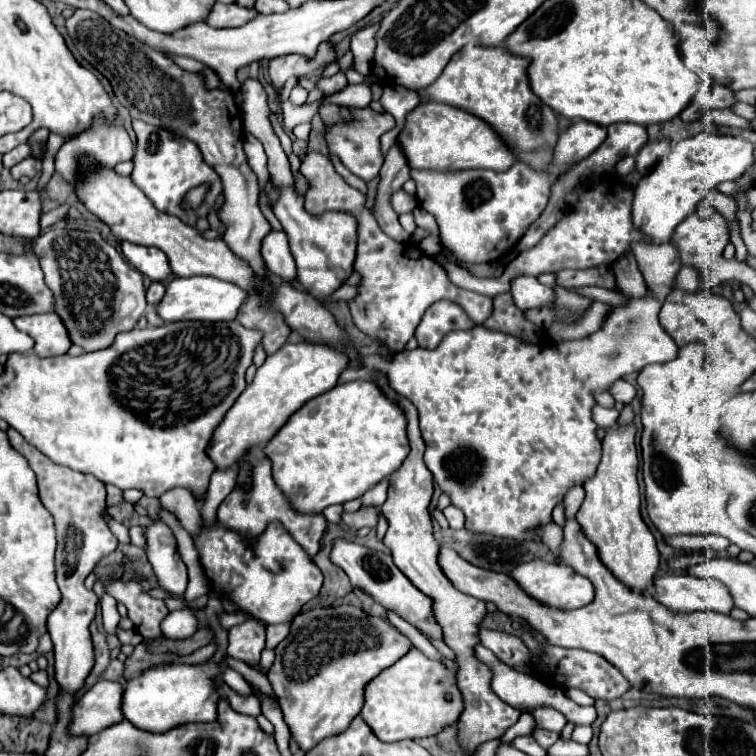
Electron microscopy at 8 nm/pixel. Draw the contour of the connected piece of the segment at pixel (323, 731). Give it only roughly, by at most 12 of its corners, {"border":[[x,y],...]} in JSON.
{"border":[[352,605],[298,613],[266,673],[304,753],[410,647]]}

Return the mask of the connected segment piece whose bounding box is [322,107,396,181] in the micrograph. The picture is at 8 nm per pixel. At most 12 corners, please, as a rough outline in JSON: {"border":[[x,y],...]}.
{"border":[[348,107],[350,121],[324,123],[328,151],[364,181],[382,167],[390,113]]}

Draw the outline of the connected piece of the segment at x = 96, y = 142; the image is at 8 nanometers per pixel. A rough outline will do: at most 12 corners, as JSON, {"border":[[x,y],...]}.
{"border":[[98,117],[86,133],[70,139],[56,155],[56,173],[94,157],[114,169],[134,157],[122,125]]}

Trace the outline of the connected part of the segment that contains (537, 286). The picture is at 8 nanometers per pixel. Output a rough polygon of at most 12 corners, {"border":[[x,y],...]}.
{"border":[[514,277],[512,297],[522,309],[556,303],[536,277]]}

